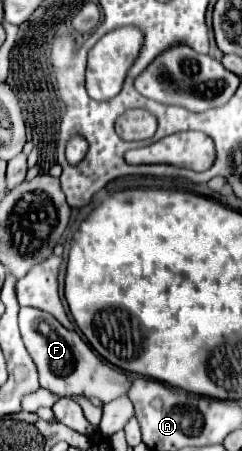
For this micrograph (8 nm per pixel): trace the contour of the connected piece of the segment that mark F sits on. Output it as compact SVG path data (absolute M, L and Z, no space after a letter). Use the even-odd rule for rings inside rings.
M21 308L19 328L21 328L25 348L37 366L39 382L53 396L63 398L63 396L75 394L75 386L85 386L85 394L89 398L95 396L103 402L111 402L127 394L131 378L125 372L119 372L115 366L103 362L101 356L95 350L91 350L89 344L81 338L81 334L69 332L67 328L63 328L49 312L43 312L37 308ZM43 322L45 322L45 332L39 330Z

